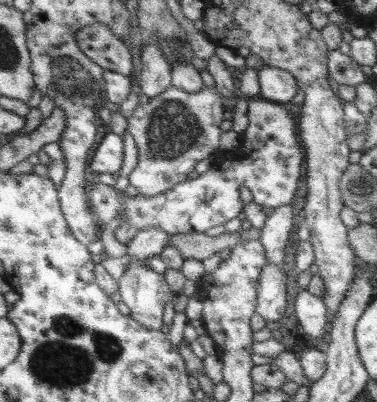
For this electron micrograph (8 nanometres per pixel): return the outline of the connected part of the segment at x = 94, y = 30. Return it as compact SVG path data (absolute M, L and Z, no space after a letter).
M100 22L91 23L91 26L76 32L75 40L83 54L99 66L128 77L131 75L133 62L130 50L108 26Z

